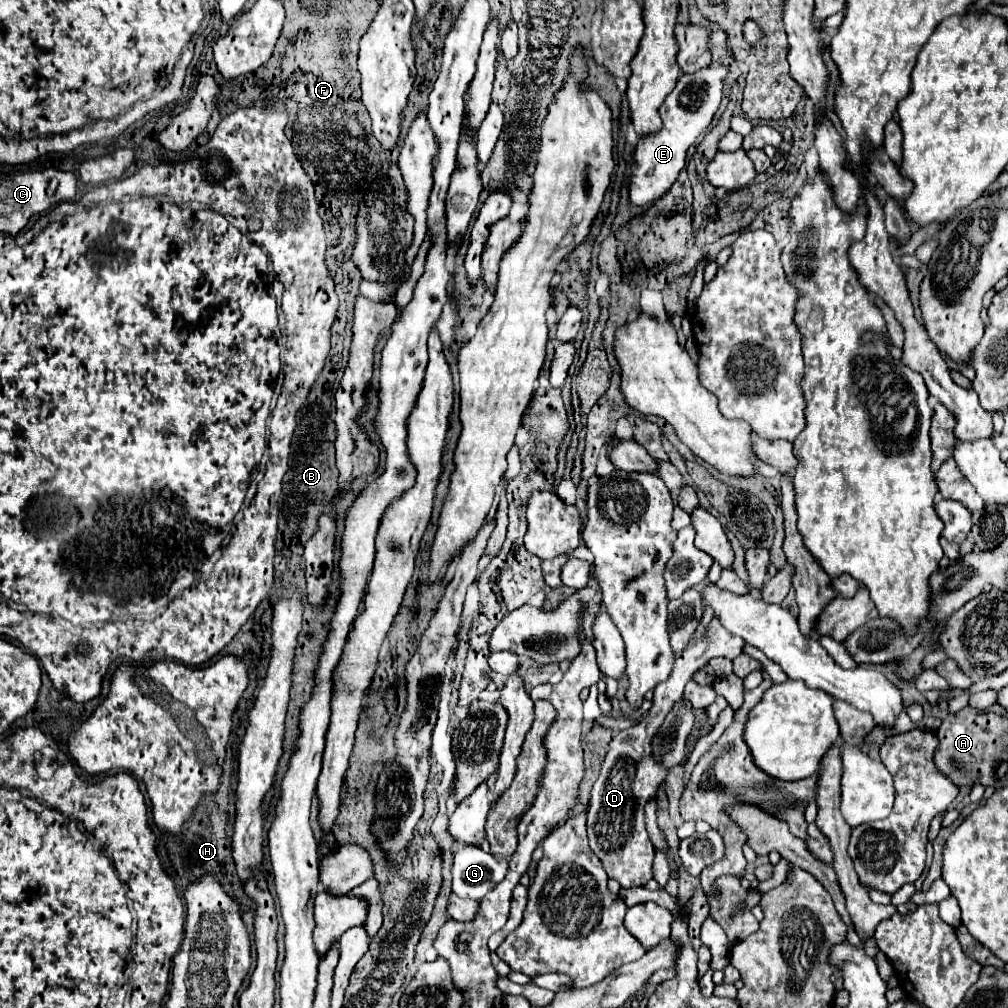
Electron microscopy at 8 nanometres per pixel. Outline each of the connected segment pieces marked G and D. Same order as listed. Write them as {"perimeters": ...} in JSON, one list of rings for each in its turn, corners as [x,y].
{"perimeters":[[[[464,845],[454,853],[452,863],[452,891],[458,897],[468,897],[480,901],[496,883],[506,875],[508,863],[496,861],[492,853],[482,851],[480,847]]],[[[714,617],[704,627],[704,635],[678,655],[670,679],[656,687],[654,701],[646,717],[638,725],[632,725],[626,731],[616,733],[608,745],[608,753],[604,757],[600,777],[592,787],[592,797],[588,807],[588,839],[594,855],[602,861],[608,877],[616,879],[624,889],[644,887],[652,879],[654,845],[644,825],[644,805],[652,795],[656,795],[658,785],[664,779],[664,767],[658,767],[652,757],[652,747],[650,747],[652,735],[658,733],[658,727],[662,725],[666,713],[672,709],[672,703],[682,697],[688,677],[714,657],[736,659],[742,653],[742,645],[744,641],[728,633],[722,627],[722,623]]]]}

